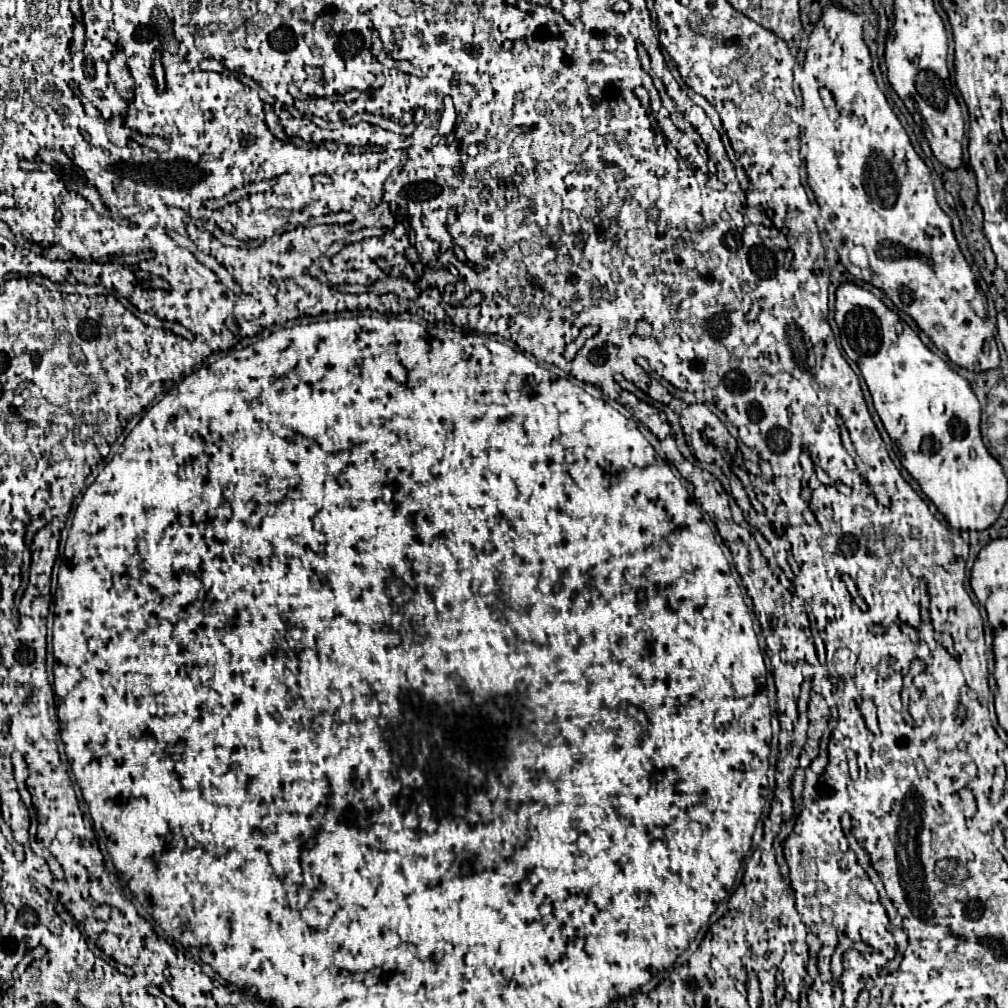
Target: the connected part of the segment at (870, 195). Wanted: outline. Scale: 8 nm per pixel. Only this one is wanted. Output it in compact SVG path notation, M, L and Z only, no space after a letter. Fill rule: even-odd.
M827 4L823 8L823 14L821 18L817 20L817 24L813 26L809 38L807 38L807 54L805 54L805 64L803 64L803 80L801 80L801 92L803 92L803 118L805 118L805 164L807 164L807 184L811 186L813 194L815 194L815 200L821 208L821 216L825 220L825 225L818 226L820 232L821 241L825 250L825 266L829 268L827 264L827 248L835 248L843 266L855 276L855 278L861 278L863 282L869 282L873 284L875 288L881 288L891 300L893 304L903 310L905 314L909 314L917 326L933 340L933 344L943 350L951 362L955 362L957 366L961 368L967 368L971 372L985 372L985 370L991 370L991 368L997 368L1000 365L1000 353L997 347L997 340L995 340L996 327L993 324L989 324L987 318L981 318L977 316L971 306L969 306L969 300L973 300L973 296L977 294L977 280L975 280L975 274L971 272L971 266L969 262L965 260L965 256L961 254L959 250L959 244L955 240L955 234L953 234L953 228L951 228L951 218L941 210L941 206L937 204L937 198L935 198L935 188L933 188L933 178L931 178L931 170L927 168L927 164L919 158L919 154L915 152L915 148L911 146L911 140L905 132L905 128L901 126L899 118L895 116L895 112L891 110L885 94L879 90L877 86L877 80L871 72L871 52L869 52L869 46L865 44L863 40L863 22L861 22L861 16L851 12L851 10L845 10L841 8L839 4ZM821 88L827 88L833 98L835 98L835 104L839 108L839 116L835 120L829 118L825 106L823 106L823 100L819 96L819 90ZM855 244L861 244L865 246L867 254L869 254L869 268L867 270L861 270L857 266L853 266L849 262L849 248L853 248Z

